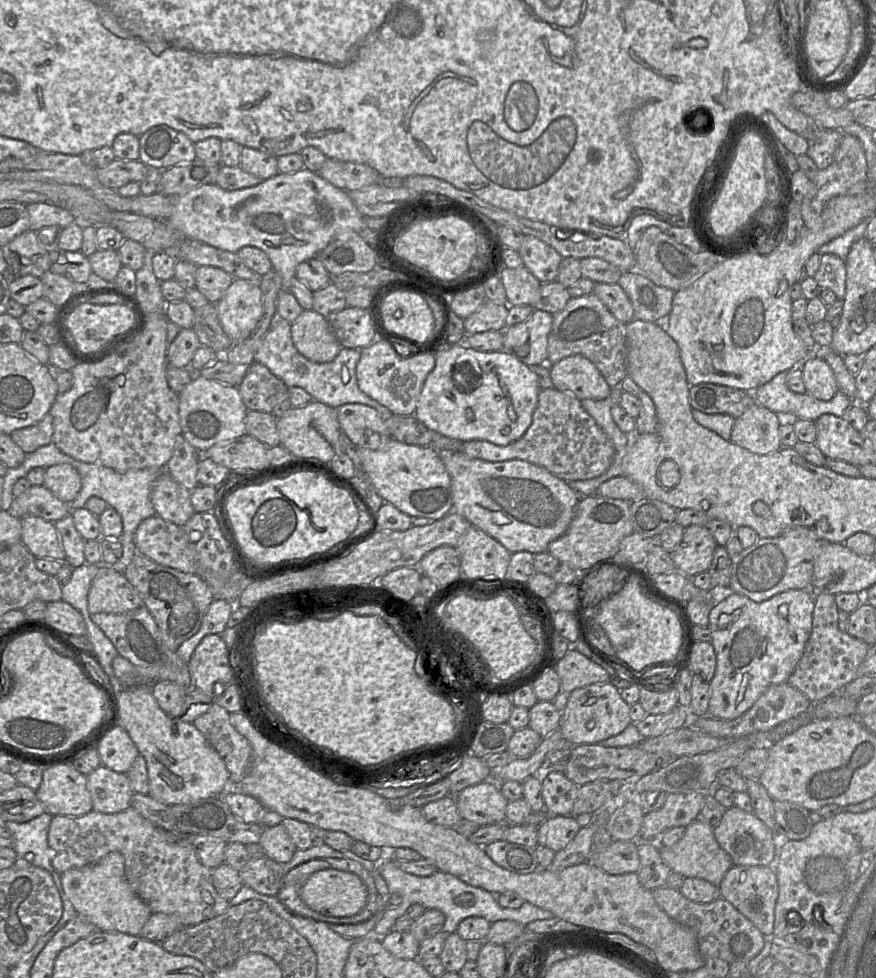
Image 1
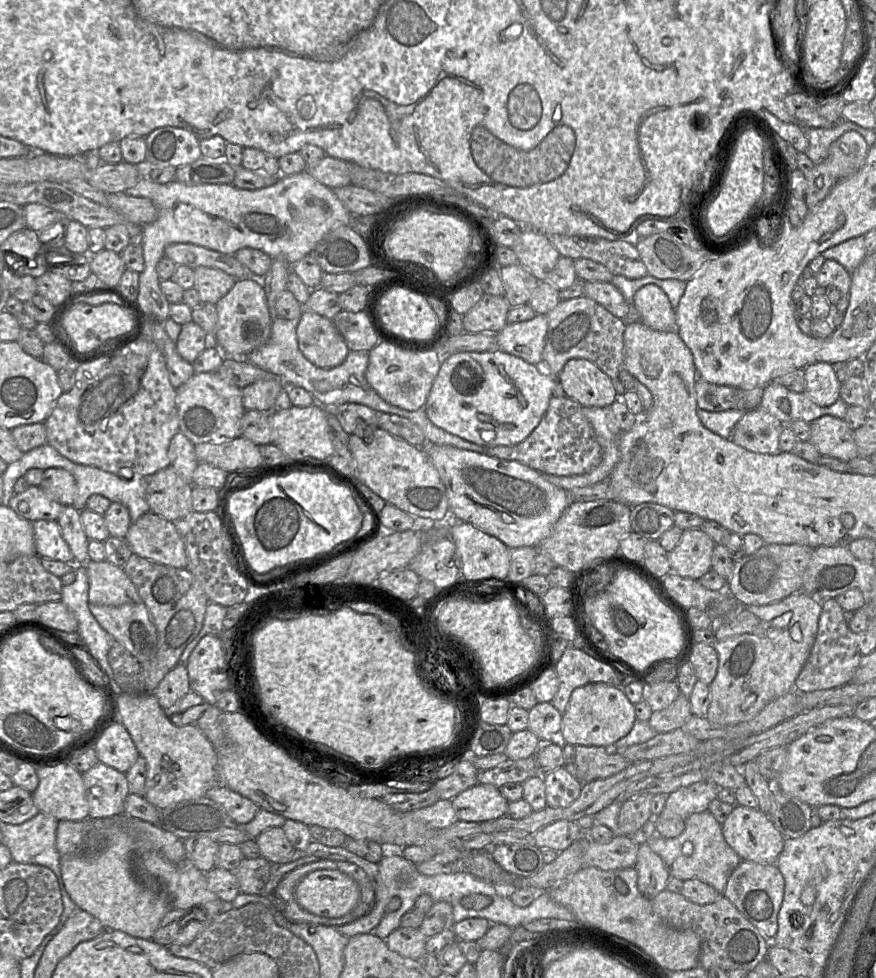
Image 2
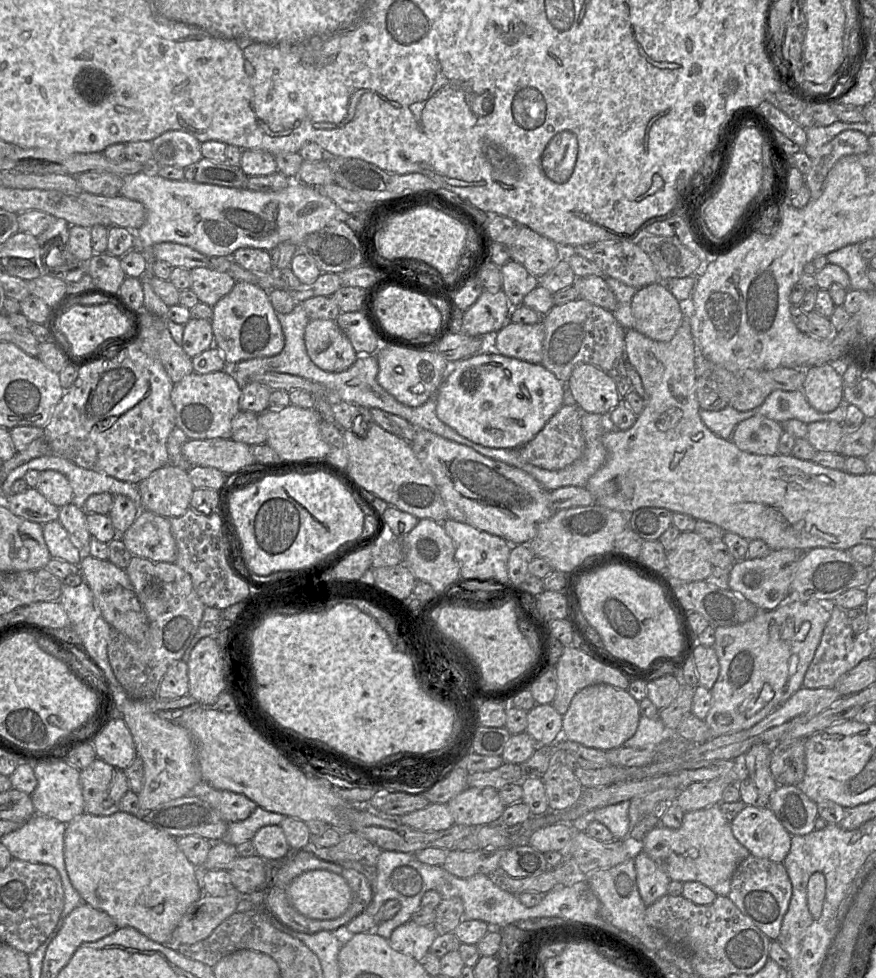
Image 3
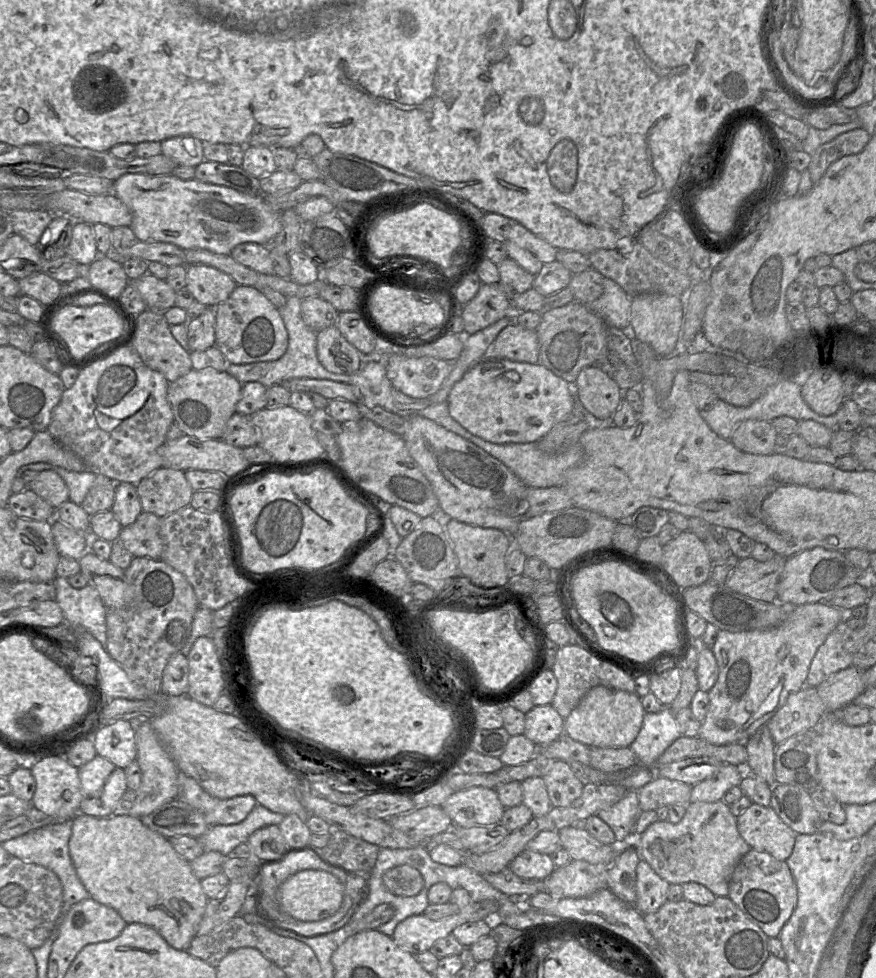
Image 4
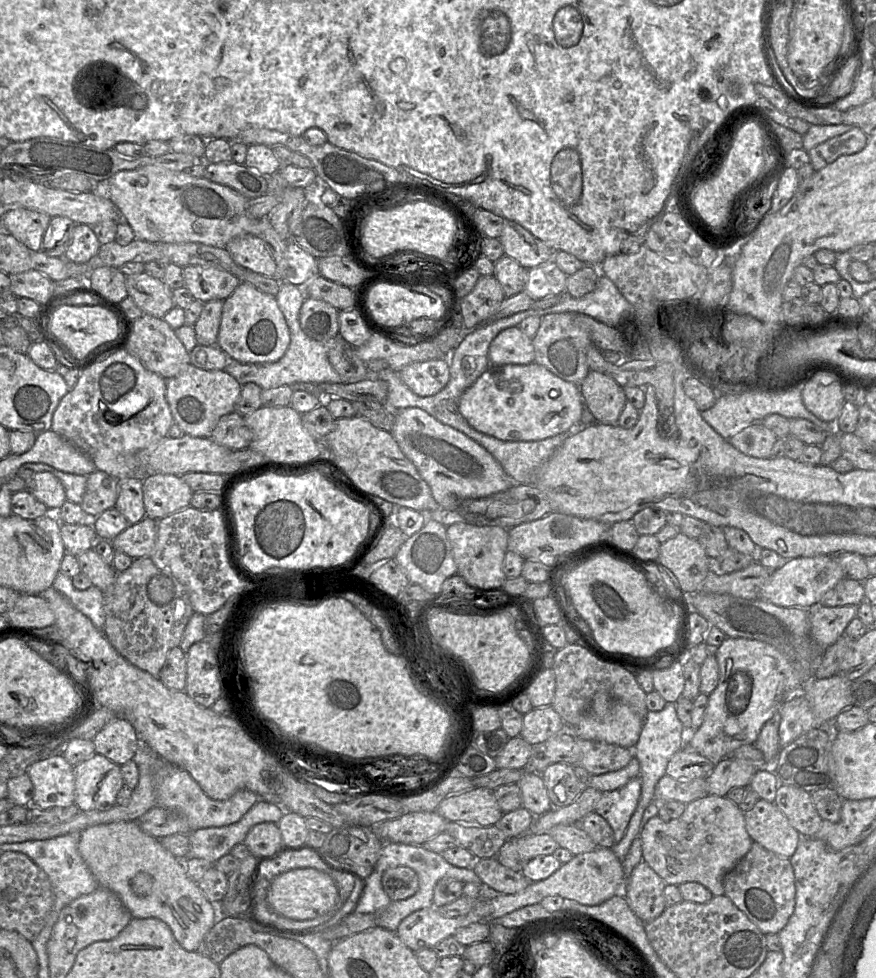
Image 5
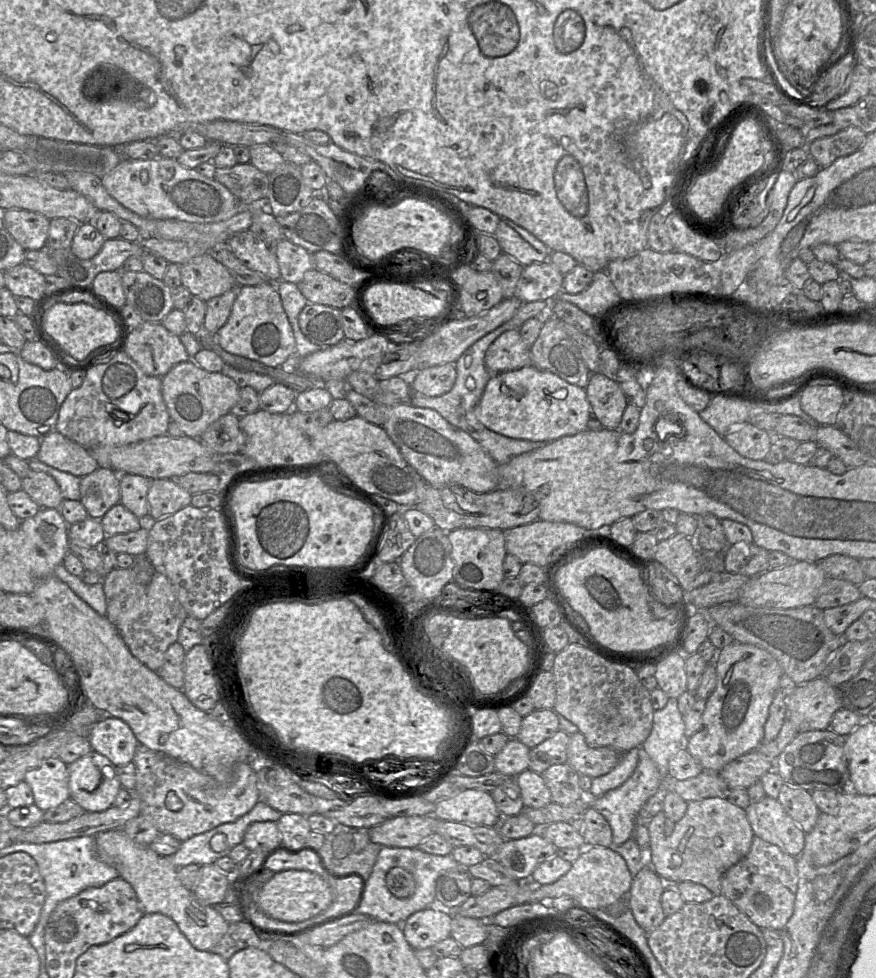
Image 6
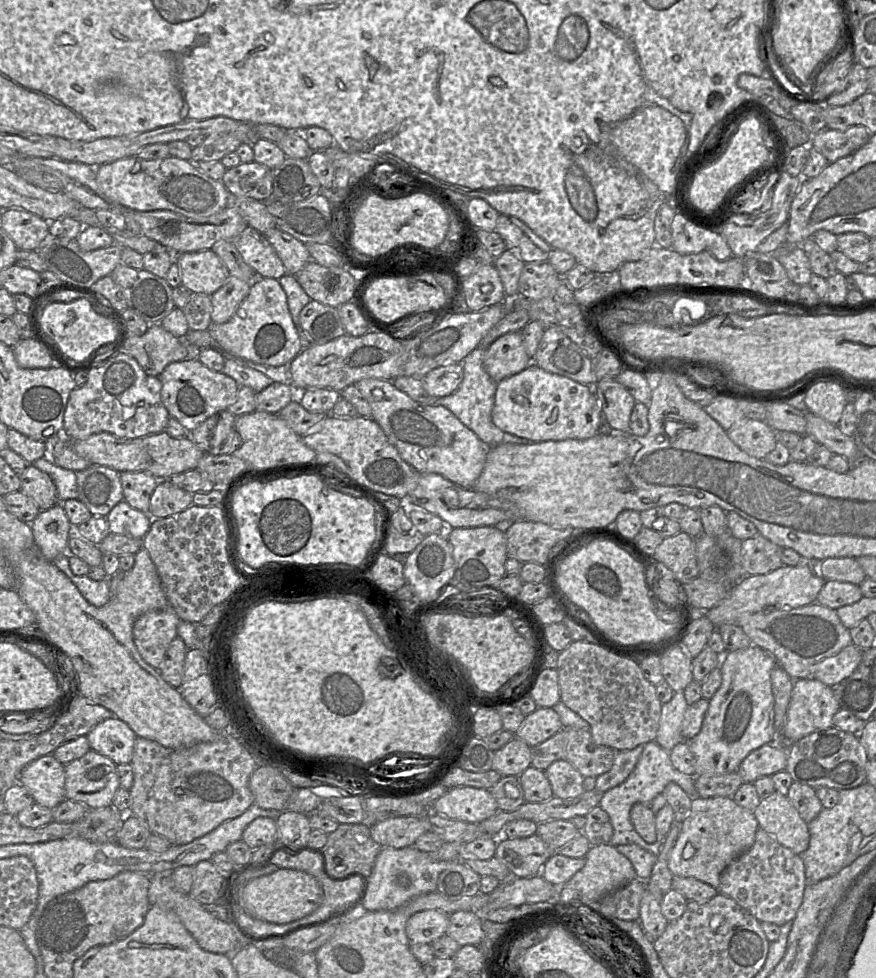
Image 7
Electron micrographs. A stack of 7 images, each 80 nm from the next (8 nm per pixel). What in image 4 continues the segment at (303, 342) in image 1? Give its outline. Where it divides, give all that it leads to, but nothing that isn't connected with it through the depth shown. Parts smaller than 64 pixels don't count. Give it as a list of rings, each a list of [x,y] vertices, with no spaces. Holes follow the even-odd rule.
[[[337,325],[317,332],[316,343],[318,360],[331,373],[354,374],[364,364],[366,357],[342,335]]]

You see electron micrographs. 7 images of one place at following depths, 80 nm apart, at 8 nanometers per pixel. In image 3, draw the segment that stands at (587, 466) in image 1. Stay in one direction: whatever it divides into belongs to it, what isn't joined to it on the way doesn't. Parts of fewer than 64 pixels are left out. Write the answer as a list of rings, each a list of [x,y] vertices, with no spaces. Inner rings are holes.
[[[564,404],[548,420],[542,430],[519,449],[522,458],[537,467],[560,470],[579,459],[585,449],[585,437],[580,423],[581,410],[576,405]]]

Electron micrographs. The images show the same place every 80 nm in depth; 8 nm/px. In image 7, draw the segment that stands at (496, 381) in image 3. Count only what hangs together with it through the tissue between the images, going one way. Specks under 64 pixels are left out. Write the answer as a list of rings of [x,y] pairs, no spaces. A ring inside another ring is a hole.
[[[533,362],[521,372],[497,383],[492,421],[502,431],[533,442],[587,439],[598,433],[602,411],[592,386],[548,372]]]

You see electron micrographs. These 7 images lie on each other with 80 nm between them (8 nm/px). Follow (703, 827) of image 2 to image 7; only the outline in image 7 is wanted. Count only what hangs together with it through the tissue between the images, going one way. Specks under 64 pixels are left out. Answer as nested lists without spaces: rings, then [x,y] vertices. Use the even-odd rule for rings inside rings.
[[[693,797],[690,811],[669,855],[669,870],[673,876],[692,877],[718,891],[720,875],[752,847],[758,828],[753,812],[736,804],[731,797]]]

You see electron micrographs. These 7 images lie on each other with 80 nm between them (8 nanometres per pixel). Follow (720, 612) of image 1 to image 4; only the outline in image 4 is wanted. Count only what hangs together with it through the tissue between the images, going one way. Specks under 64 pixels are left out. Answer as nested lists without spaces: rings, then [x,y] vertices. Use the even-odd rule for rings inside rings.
[[[828,602],[802,604],[789,609],[789,616],[779,626],[765,630],[730,632],[719,630],[712,646],[719,675],[708,691],[709,706],[698,737],[715,745],[744,743],[771,719],[788,696],[806,686],[811,662],[828,635],[845,619],[846,612]]]

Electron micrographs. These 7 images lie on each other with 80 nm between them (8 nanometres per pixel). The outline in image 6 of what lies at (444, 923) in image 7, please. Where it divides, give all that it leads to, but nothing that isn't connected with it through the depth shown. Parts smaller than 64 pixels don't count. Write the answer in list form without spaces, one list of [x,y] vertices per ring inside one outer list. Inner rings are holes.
[[[437,906],[413,913],[402,926],[406,941],[414,949],[431,948],[451,936],[453,915]]]

